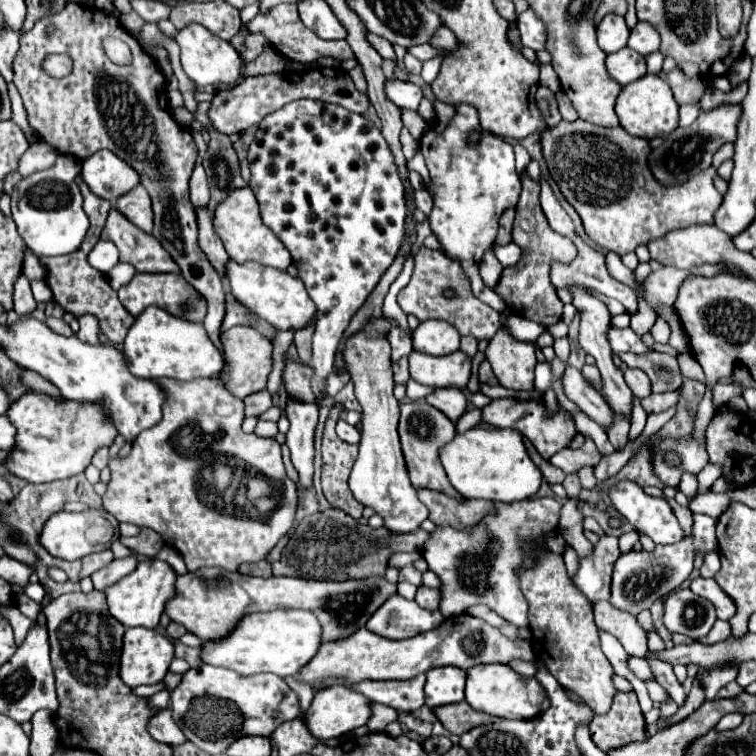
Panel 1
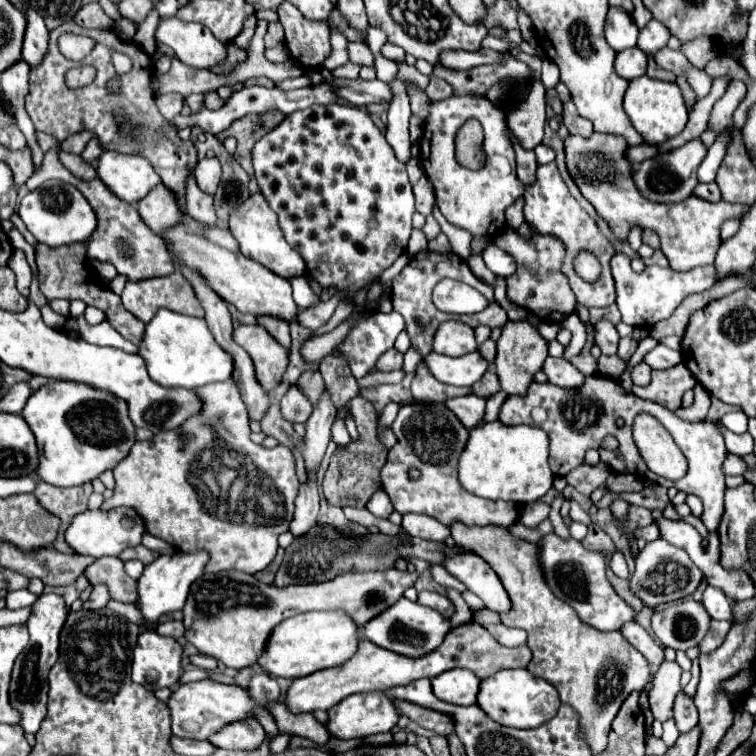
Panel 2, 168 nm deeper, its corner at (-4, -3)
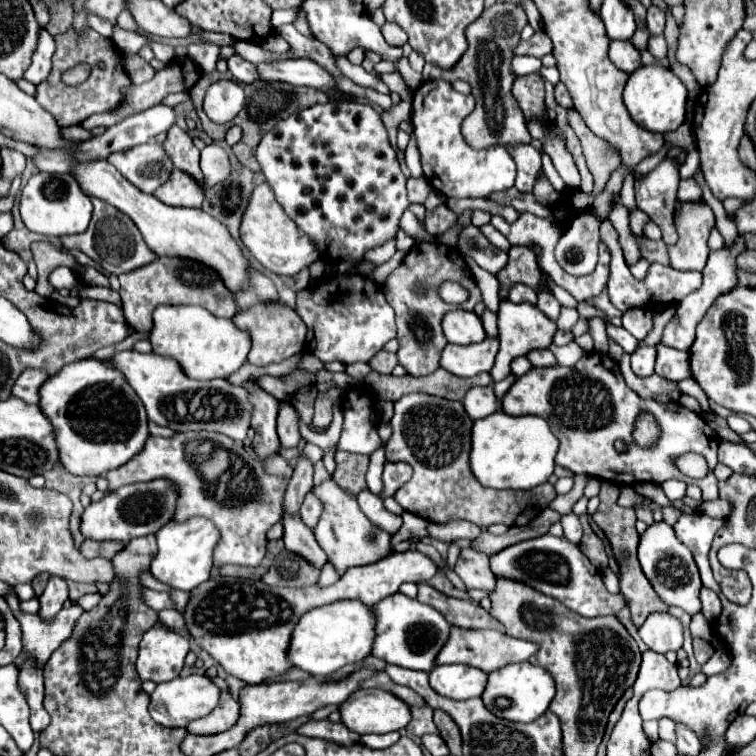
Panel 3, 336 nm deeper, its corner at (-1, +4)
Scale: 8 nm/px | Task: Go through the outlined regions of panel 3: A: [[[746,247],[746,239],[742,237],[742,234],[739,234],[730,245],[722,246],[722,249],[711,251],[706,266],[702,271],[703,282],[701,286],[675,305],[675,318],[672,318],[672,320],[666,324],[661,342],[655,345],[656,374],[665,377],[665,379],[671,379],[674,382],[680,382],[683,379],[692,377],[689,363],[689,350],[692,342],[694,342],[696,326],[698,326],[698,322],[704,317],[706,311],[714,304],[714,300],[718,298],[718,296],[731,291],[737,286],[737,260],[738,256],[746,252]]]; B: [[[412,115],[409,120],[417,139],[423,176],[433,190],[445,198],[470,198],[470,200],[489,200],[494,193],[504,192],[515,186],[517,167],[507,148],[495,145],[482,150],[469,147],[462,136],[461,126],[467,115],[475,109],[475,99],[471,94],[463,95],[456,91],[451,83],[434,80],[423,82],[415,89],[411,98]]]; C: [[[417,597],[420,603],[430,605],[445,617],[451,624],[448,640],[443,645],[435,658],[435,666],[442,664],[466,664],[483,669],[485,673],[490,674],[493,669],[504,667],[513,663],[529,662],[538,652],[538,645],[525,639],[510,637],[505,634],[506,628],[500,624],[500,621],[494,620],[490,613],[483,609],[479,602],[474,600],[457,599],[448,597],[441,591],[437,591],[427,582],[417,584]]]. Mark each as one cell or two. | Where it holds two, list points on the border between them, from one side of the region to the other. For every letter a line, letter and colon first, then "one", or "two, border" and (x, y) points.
A: two, border (661, 342), (675, 348), (688, 352)
B: one
C: two, border (451, 625), (455, 624), (463, 628), (493, 628), (504, 633)

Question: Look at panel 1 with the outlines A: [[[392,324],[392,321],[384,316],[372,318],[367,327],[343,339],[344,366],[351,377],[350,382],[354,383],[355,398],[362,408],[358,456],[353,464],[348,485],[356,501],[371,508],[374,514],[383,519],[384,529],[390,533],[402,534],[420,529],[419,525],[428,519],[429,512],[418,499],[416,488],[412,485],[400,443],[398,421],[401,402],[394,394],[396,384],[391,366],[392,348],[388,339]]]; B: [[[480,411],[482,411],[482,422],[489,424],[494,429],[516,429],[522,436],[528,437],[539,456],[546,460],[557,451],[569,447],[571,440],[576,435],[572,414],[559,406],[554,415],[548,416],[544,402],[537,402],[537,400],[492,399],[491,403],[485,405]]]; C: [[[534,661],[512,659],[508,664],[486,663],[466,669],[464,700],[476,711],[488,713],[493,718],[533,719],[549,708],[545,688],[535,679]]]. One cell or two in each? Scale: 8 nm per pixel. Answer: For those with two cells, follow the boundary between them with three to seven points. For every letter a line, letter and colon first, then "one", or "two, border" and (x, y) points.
A: one
B: one
C: two, border (508, 663), (520, 674), (533, 676)

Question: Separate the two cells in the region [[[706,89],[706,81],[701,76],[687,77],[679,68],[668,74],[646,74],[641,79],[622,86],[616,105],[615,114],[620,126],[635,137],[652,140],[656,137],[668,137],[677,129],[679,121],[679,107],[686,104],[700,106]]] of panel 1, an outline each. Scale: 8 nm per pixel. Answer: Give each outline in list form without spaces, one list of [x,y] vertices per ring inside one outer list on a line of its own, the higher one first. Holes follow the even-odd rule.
[[[679,68],[663,75],[670,85],[674,99],[678,105],[695,104],[700,106],[706,89],[706,81],[701,76],[687,77]]]
[[[646,74],[641,79],[622,86],[616,105],[615,114],[620,126],[635,137],[652,140],[656,137],[668,137],[677,129],[679,121],[679,107],[676,103],[672,89],[661,74]]]

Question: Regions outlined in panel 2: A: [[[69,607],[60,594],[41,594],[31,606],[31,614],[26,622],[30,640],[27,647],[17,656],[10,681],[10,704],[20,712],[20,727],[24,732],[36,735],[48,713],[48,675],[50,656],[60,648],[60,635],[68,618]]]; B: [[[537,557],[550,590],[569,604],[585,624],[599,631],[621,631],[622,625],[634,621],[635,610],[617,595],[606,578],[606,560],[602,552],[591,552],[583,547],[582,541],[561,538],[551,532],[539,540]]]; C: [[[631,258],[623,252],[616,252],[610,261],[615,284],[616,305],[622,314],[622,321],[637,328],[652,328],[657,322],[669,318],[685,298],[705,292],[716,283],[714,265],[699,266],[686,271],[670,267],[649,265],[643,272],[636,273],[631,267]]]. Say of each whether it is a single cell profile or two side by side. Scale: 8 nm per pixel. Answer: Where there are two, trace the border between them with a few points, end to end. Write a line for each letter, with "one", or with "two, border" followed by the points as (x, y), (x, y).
A: one
B: one
C: one

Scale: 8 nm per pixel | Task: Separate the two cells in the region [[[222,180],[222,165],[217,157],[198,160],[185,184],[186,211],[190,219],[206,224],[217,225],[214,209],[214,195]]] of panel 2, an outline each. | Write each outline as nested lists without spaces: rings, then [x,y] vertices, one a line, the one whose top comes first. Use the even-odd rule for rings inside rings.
[[[217,157],[198,160],[193,169],[199,188],[206,194],[215,195],[222,180],[222,165]]]
[[[194,171],[188,175],[185,184],[186,211],[190,219],[198,220],[198,223],[206,224],[206,227],[217,225],[217,217],[214,209],[214,195],[206,194],[199,188]]]

